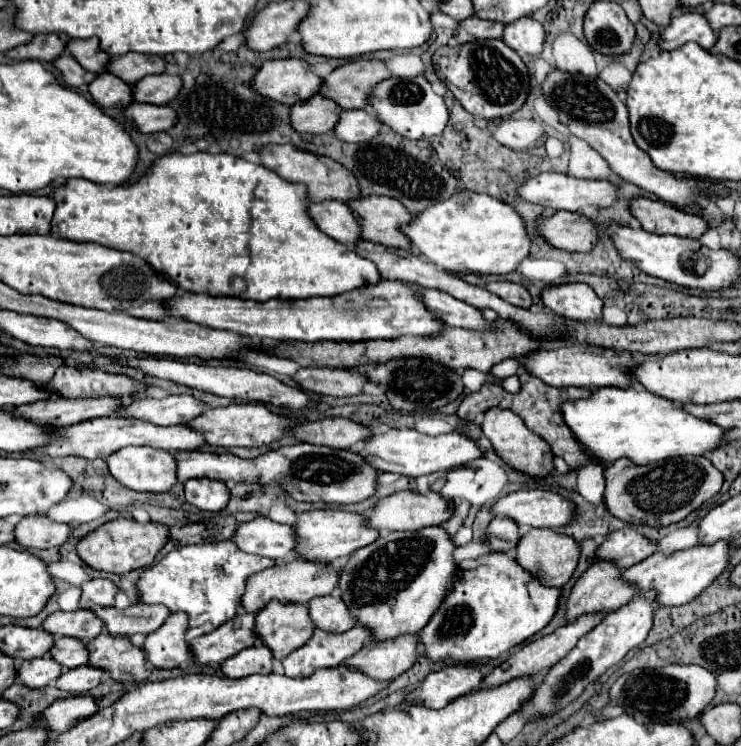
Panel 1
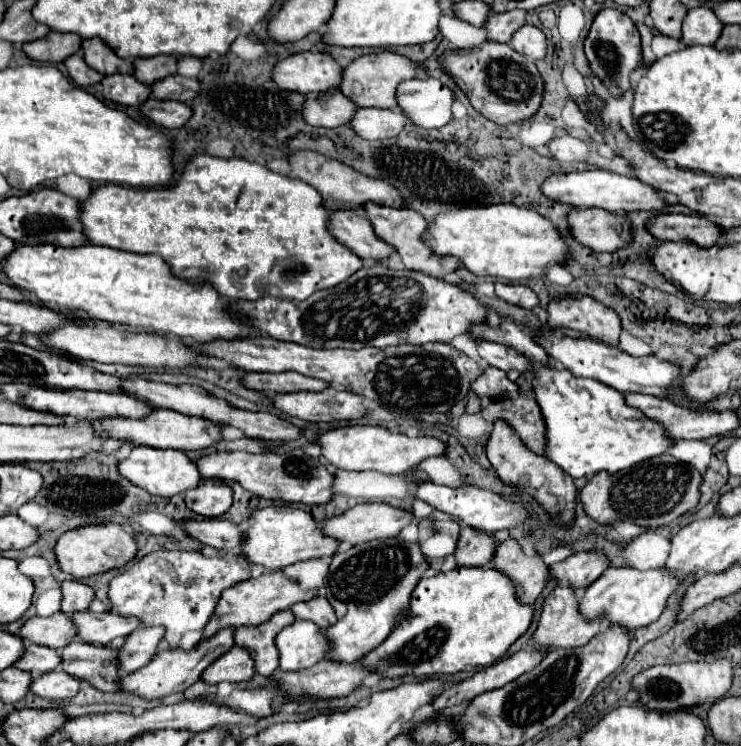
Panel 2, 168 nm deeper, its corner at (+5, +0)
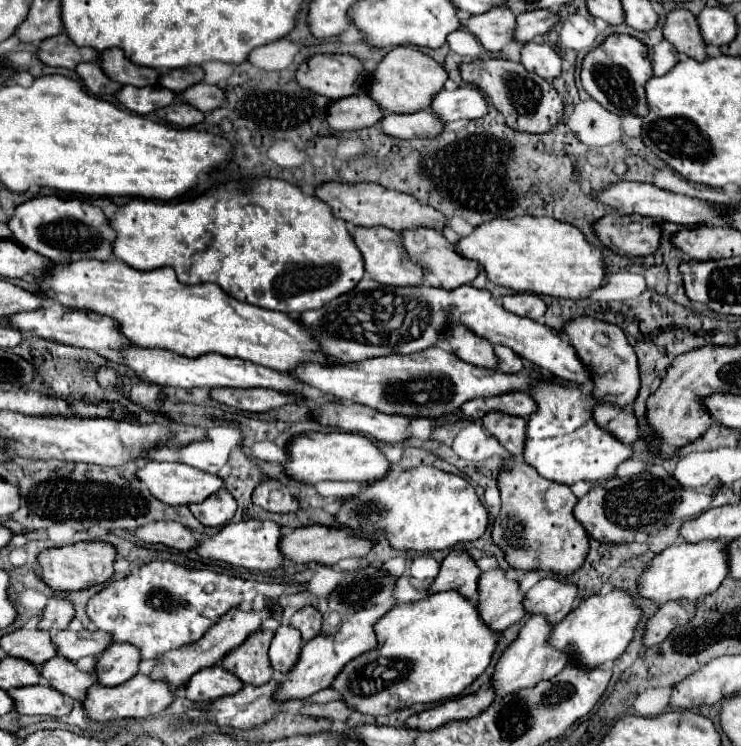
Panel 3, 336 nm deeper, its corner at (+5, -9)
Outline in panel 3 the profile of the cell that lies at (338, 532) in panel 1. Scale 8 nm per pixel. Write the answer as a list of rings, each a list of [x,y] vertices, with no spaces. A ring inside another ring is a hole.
[[[243,520],[243,522],[229,522],[213,536],[199,536],[195,552],[207,560],[221,560],[233,566],[269,572],[283,564],[283,556],[279,550],[281,528],[275,522],[261,522],[261,520]]]

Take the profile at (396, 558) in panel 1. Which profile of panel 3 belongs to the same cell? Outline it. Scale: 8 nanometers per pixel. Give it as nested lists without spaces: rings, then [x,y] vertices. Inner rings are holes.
[[[373,566],[347,572],[341,586],[337,586],[327,598],[329,608],[323,616],[321,632],[303,644],[299,662],[293,666],[293,670],[289,670],[283,676],[283,680],[279,680],[273,698],[279,702],[281,700],[305,700],[311,694],[329,688],[331,682],[335,680],[335,676],[339,674],[339,670],[349,660],[353,660],[355,656],[359,656],[367,650],[373,650],[375,648],[373,624],[385,612],[389,612],[393,608],[393,600],[391,600],[393,586],[395,586],[395,582],[387,580],[387,576],[383,572],[373,570]]]

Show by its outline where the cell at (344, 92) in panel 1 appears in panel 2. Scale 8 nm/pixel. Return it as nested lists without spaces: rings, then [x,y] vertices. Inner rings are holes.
[[[369,53],[359,59],[355,59],[349,67],[343,69],[343,81],[337,85],[339,91],[343,91],[345,97],[349,97],[357,107],[373,107],[373,105],[385,105],[379,109],[391,109],[395,107],[395,89],[403,79],[415,77],[415,67],[409,59],[395,55],[395,53]]]

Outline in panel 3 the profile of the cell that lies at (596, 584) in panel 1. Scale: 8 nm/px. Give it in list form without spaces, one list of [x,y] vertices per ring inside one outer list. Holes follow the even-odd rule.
[[[543,616],[527,618],[527,622],[519,630],[519,636],[503,650],[503,654],[499,656],[499,662],[495,666],[495,672],[493,672],[493,678],[491,678],[491,686],[493,686],[497,698],[503,698],[503,696],[507,696],[511,692],[517,692],[517,690],[523,690],[523,688],[531,688],[531,686],[535,686],[541,680],[553,678],[567,664],[571,664],[569,654],[553,650],[547,644],[551,628],[553,626]]]

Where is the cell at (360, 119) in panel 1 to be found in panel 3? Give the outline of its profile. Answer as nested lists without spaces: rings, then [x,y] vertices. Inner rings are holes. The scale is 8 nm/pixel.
[[[431,112],[413,114],[387,114],[381,120],[381,130],[395,138],[437,138],[445,124]]]

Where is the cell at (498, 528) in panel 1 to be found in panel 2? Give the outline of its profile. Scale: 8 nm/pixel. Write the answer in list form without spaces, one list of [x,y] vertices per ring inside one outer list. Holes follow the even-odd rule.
[[[461,529],[461,541],[457,543],[455,557],[459,567],[487,567],[495,555],[495,537],[477,529]]]

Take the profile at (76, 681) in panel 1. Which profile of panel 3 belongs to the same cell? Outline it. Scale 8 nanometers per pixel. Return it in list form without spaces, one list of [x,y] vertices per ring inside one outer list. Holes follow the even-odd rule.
[[[47,684],[15,688],[15,690],[7,690],[7,694],[13,698],[15,710],[19,714],[41,714],[41,716],[61,718],[71,712],[71,708],[65,704],[63,694],[51,690],[51,686]]]

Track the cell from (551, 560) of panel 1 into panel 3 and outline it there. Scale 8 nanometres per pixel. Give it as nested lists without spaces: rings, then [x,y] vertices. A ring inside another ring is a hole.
[[[501,568],[483,572],[477,592],[479,618],[483,618],[483,624],[493,632],[501,632],[525,616],[519,584],[507,580]]]

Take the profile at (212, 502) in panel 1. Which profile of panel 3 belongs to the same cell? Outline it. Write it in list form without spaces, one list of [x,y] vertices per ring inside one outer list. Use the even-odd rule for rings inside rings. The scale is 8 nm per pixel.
[[[221,488],[211,498],[203,500],[201,504],[191,504],[189,508],[203,526],[223,526],[233,518],[237,502],[225,488]]]

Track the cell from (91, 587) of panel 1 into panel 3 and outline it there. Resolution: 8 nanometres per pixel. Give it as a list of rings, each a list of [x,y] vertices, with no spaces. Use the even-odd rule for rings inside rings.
[[[49,598],[43,616],[39,618],[37,628],[39,630],[47,630],[47,632],[57,632],[67,628],[67,624],[73,618],[73,604],[65,598]]]

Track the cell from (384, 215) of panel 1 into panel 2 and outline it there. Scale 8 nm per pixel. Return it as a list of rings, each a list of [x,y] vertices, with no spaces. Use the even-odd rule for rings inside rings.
[[[367,203],[367,205],[363,205],[363,209],[365,209],[367,219],[371,221],[375,233],[379,235],[379,239],[387,241],[387,245],[397,249],[397,253],[401,255],[403,265],[407,269],[423,271],[433,277],[445,277],[447,273],[453,273],[459,267],[455,257],[439,257],[439,255],[431,253],[431,249],[427,249],[427,245],[421,241],[421,233],[427,229],[429,223],[413,209],[391,209],[387,205],[375,205],[375,203]]]

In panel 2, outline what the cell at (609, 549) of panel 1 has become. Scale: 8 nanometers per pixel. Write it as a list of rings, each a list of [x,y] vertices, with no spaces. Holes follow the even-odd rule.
[[[599,549],[573,553],[565,561],[551,565],[551,577],[557,577],[559,581],[567,579],[569,585],[575,589],[587,589],[603,575],[605,569],[609,569],[609,565],[609,557]]]

